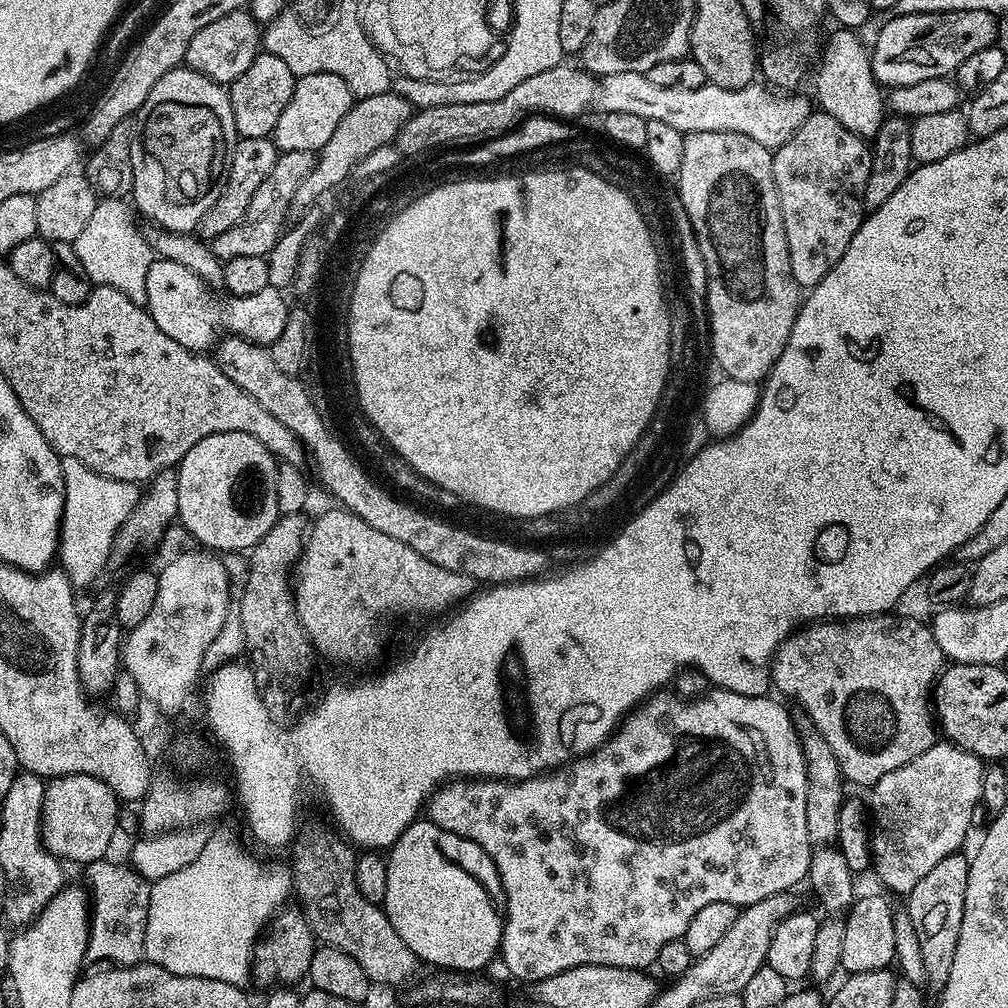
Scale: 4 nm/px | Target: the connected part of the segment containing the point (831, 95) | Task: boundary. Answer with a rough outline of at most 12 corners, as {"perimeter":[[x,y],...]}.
{"perimeter":[[829,34],[815,103],[871,138],[886,118],[869,45]]}

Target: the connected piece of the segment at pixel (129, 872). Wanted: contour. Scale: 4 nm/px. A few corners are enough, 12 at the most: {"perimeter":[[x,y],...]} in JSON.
{"perimeter":[[112,859],[85,865],[85,959],[145,959],[151,881]]}

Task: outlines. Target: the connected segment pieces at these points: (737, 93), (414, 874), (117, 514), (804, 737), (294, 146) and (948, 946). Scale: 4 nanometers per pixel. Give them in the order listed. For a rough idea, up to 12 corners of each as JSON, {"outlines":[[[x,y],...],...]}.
{"outlines":[[[646,72],[598,84],[604,112],[674,130],[746,134],[780,148],[811,99],[760,82],[658,86]],[[417,818],[382,907],[417,961],[497,959],[500,878],[478,842]],[[65,456],[58,560],[94,583],[138,488]],[[792,712],[806,758],[806,834],[838,841],[846,781],[808,713]],[[338,74],[297,79],[270,139],[316,154],[354,97]],[[950,854],[906,894],[906,911],[943,989],[954,966],[969,857]]]}

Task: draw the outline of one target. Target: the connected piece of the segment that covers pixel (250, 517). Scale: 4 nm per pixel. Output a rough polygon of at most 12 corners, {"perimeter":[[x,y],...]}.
{"perimeter":[[250,434],[202,438],[175,469],[178,524],[247,553],[281,517]]}

